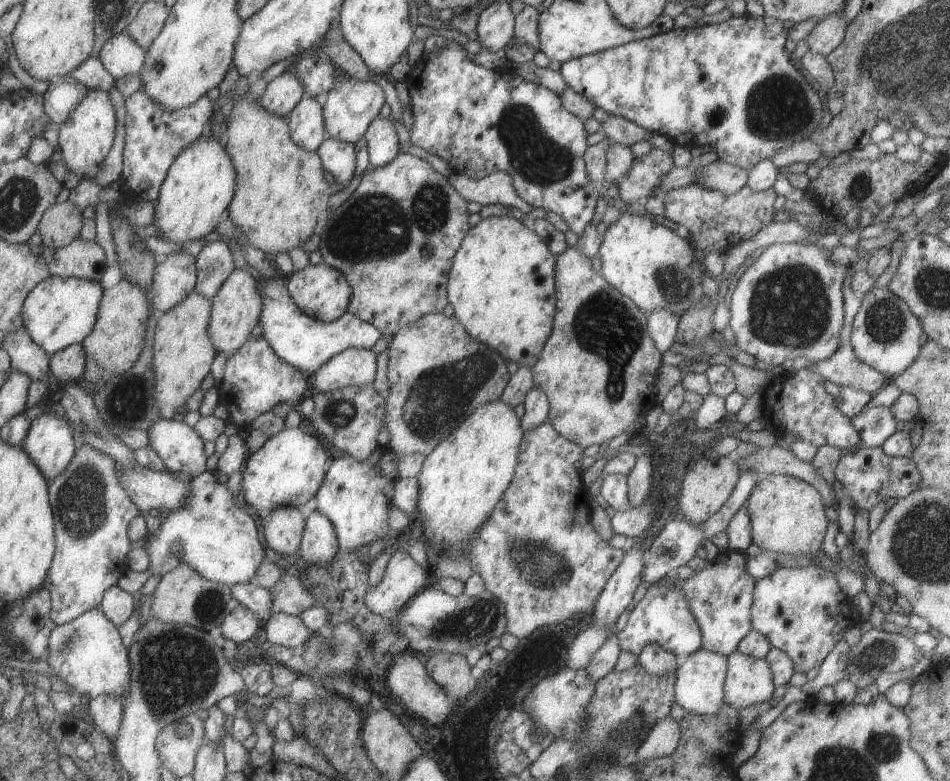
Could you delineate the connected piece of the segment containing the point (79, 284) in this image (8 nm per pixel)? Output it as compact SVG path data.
M49 275L37 283L23 301L21 316L27 336L47 354L79 344L93 328L103 288L95 281Z

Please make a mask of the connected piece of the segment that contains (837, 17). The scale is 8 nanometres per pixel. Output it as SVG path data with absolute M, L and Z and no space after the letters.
M843 11L833 12L817 21L817 24L806 36L808 50L813 54L826 56L843 40L846 32L845 16Z

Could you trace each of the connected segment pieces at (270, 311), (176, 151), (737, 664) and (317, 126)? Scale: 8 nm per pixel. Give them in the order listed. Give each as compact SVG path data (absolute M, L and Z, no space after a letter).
M279 272L271 278L260 277L260 282L257 282L257 292L261 296L261 312L258 320L258 326L261 328L261 335L267 340L267 344L271 347L271 350L275 352L275 356L298 368L306 375L313 374L319 366L322 366L323 362L327 362L331 356L343 352L347 348L365 348L365 350L370 350L370 348L377 342L377 339L382 336L381 332L375 328L372 324L368 322L359 320L356 316L353 316L350 312L345 311L343 316L339 316L337 320L332 320L331 322L323 322L320 320L315 320L306 314L303 314L295 306L293 300L287 292L286 277L281 275Z
M135 91L130 96L124 97L124 146L122 152L123 190L137 194L141 202L150 202L152 205L158 198L158 192L169 166L175 162L175 158L197 138L207 132L212 115L213 102L207 95L197 98L187 108L169 110L161 104L153 102L145 92Z
M737 649L726 658L727 672L723 686L725 704L739 710L773 698L772 672L764 658L745 656Z
M302 98L295 104L287 116L291 142L295 146L316 152L326 139L322 106L315 98Z

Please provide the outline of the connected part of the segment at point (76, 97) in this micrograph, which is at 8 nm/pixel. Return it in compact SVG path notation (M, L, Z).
M55 76L51 78L45 92L43 92L43 110L49 122L54 126L67 120L69 113L84 96L87 96L89 89L73 77Z

